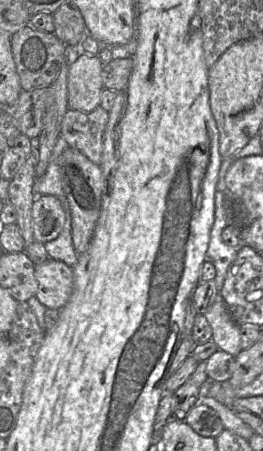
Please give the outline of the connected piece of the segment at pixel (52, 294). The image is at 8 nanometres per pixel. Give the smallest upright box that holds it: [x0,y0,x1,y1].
[35,258,74,309]

